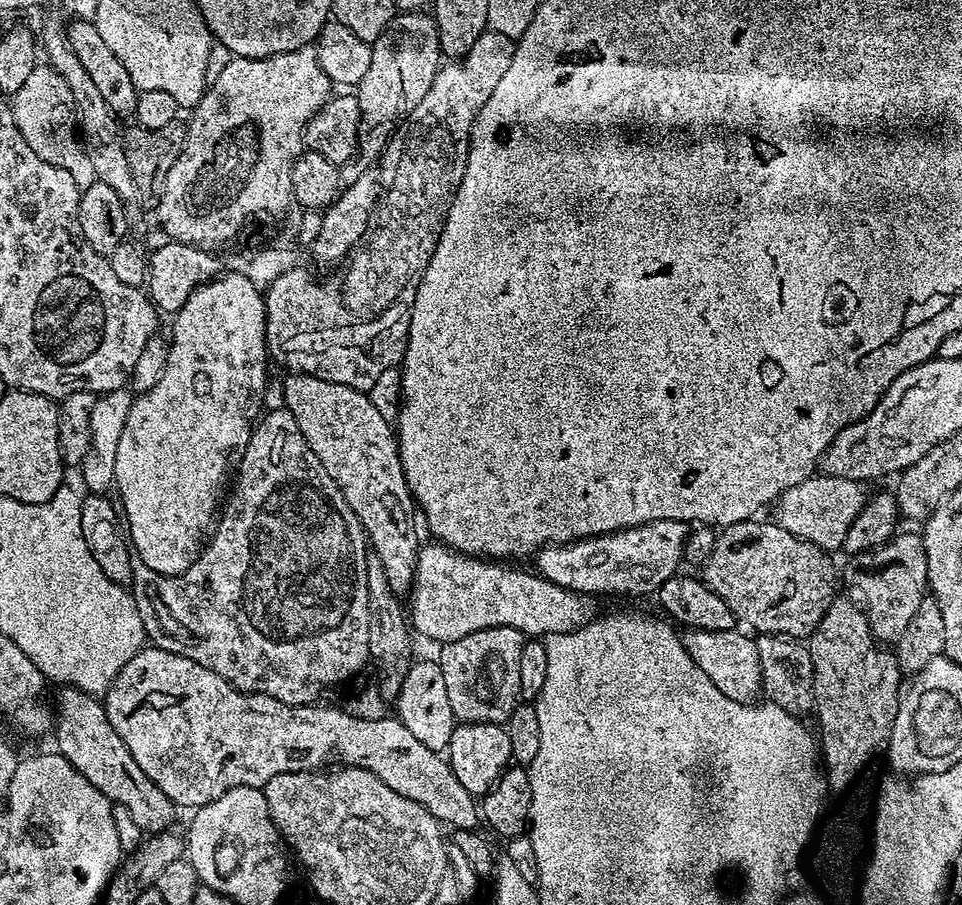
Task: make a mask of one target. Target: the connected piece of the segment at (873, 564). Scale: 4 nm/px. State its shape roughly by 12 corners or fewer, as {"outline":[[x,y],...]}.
{"outline":[[923,539],[855,553],[848,580],[872,635],[906,634],[929,591]]}

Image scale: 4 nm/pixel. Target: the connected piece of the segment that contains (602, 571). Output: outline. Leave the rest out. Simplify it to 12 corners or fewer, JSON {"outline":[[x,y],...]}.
{"outline":[[689,525],[549,544],[535,571],[585,596],[648,596],[681,571]]}

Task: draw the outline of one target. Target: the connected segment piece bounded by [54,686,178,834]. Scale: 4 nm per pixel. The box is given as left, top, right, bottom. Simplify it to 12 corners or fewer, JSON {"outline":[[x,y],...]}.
{"outline":[[61,687],[59,755],[144,831],[178,805],[130,758],[93,693]]}

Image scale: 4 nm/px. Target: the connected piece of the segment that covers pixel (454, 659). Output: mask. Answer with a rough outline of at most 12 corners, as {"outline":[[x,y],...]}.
{"outline":[[488,627],[441,645],[459,723],[504,724],[524,633]]}

